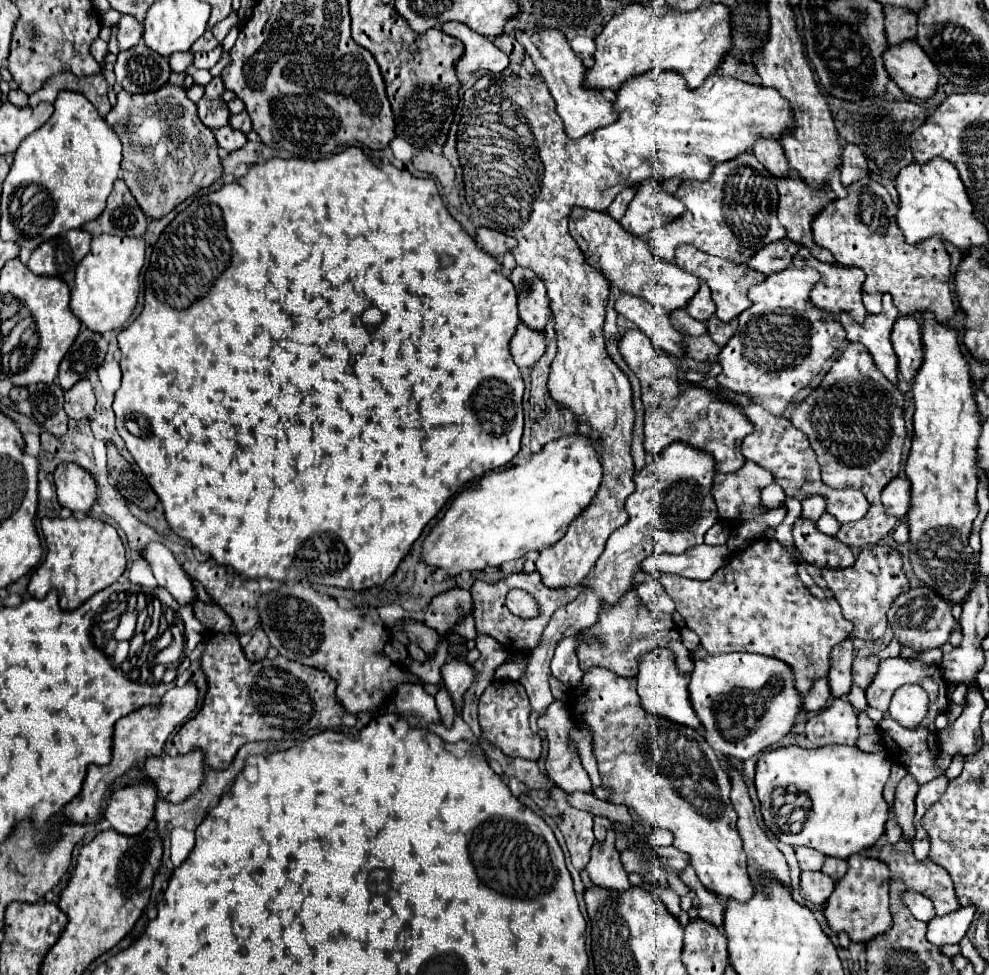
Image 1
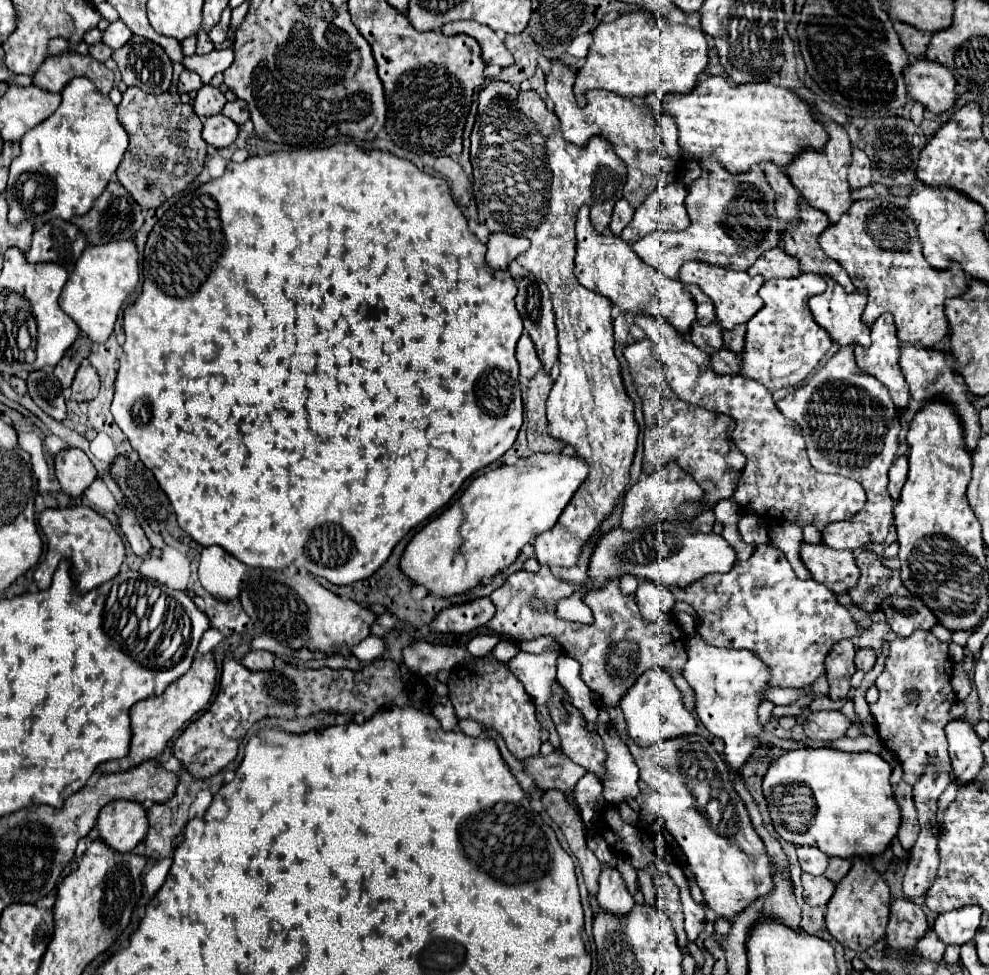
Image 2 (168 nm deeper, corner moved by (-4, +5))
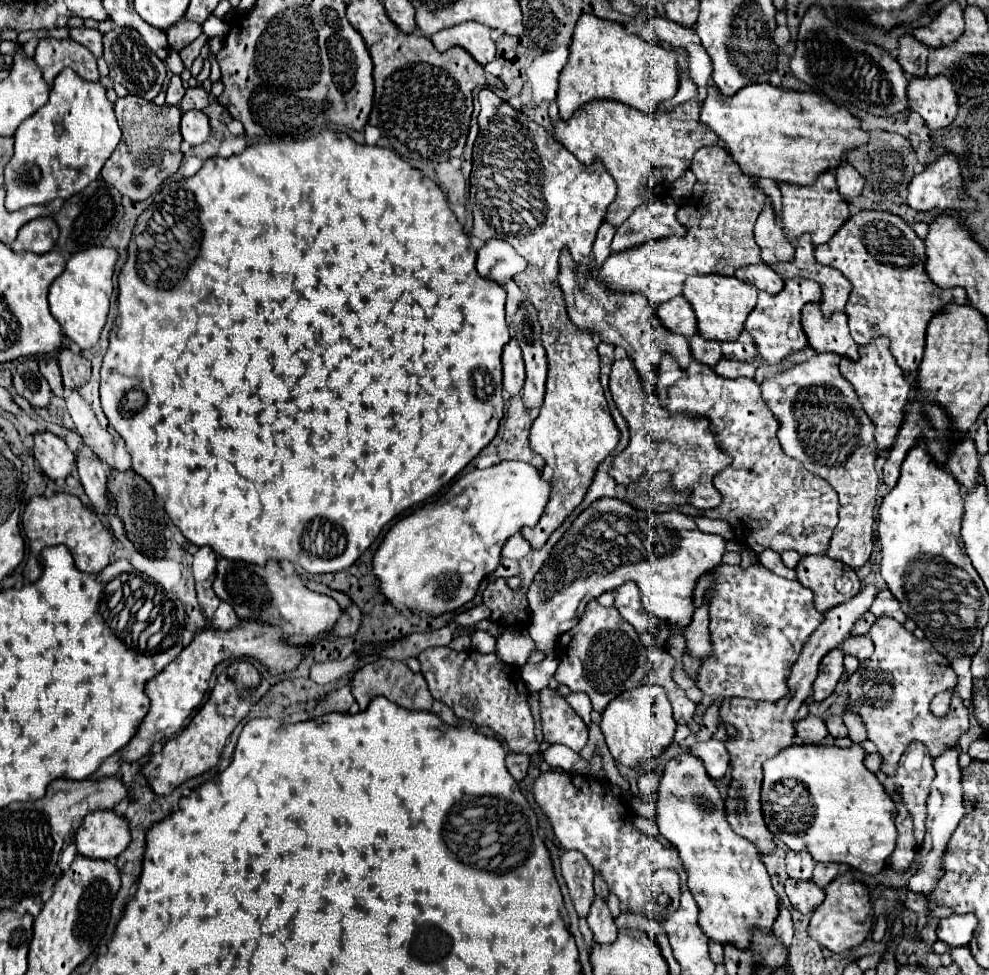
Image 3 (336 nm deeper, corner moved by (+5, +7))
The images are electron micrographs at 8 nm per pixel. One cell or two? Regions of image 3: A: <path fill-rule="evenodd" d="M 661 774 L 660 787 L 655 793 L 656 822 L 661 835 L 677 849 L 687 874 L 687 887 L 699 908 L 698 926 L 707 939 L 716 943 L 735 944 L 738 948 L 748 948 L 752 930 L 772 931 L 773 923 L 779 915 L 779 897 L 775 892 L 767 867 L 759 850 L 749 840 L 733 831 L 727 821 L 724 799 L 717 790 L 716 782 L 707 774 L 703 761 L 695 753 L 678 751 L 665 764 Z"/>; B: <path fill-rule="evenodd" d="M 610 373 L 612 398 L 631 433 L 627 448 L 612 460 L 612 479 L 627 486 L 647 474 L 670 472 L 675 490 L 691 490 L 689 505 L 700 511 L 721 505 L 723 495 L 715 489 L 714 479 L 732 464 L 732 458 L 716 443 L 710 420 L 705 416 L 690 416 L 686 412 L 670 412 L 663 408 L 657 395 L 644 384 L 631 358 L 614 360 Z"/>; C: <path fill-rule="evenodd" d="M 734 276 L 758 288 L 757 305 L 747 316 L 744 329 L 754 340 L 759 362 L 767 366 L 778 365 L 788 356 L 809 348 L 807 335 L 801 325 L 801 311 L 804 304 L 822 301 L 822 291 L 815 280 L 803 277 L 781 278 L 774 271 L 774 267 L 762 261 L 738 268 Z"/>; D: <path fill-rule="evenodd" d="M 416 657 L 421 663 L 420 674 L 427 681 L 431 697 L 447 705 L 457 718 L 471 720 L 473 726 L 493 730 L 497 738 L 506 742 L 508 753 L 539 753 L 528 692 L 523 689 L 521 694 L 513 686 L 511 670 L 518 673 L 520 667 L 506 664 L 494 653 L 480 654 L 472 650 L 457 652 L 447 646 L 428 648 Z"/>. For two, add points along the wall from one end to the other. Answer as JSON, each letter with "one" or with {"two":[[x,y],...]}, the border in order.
{"A":"one","B":"one","C":{"two":[[784,279],[782,288],[776,293],[769,294],[763,290],[758,291]]},"D":"one"}

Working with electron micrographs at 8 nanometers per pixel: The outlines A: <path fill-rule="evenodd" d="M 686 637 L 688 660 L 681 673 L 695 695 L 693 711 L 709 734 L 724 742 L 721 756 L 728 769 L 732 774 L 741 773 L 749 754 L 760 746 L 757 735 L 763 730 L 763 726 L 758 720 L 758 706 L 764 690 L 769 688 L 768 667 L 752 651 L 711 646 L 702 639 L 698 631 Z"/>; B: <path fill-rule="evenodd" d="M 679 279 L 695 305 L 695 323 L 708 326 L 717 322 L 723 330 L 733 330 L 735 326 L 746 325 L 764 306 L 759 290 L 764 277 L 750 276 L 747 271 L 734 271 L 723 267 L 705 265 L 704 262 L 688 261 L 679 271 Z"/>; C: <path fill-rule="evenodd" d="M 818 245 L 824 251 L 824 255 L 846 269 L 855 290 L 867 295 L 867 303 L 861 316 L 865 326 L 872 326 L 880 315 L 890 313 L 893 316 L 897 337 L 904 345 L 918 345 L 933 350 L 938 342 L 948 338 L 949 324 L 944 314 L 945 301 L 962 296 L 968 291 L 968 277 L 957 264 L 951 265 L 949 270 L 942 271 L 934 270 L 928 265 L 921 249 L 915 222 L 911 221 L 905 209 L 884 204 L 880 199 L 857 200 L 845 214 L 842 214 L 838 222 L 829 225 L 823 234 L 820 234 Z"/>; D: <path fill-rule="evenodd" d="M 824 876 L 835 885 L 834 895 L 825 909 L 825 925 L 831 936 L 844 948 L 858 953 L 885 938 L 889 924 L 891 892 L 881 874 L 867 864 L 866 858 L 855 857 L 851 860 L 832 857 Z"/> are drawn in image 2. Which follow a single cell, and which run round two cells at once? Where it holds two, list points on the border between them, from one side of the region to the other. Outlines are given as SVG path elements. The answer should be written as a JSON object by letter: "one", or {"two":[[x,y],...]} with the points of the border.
{"A":"one","B":{"two":[[684,285],[686,283],[693,284],[711,302],[715,320]]},"C":"one","D":{"two":[[852,860],[845,876],[835,885]]}}

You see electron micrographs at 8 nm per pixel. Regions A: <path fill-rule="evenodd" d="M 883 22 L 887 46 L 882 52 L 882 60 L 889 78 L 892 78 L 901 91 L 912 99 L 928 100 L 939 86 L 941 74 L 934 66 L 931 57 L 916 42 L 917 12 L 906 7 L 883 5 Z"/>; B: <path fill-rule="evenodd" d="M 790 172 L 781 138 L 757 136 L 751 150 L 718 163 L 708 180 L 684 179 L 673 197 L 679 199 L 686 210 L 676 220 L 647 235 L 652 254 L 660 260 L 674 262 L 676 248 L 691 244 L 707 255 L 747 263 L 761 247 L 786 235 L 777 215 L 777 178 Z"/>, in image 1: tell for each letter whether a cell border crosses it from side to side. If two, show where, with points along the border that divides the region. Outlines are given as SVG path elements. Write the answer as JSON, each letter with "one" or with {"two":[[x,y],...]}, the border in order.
{"A":{"two":[[915,38],[905,38],[901,42],[887,44]]},"B":{"two":[[751,150],[751,153],[776,178]]}}

